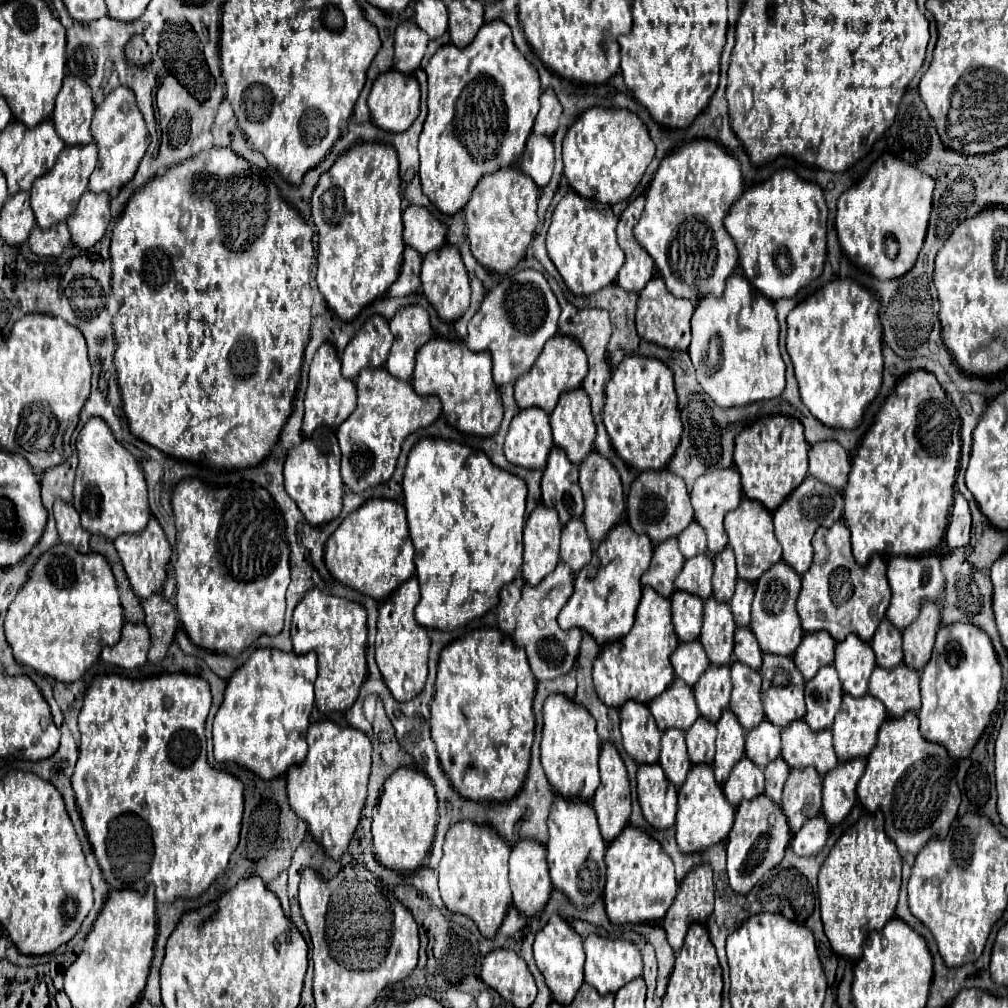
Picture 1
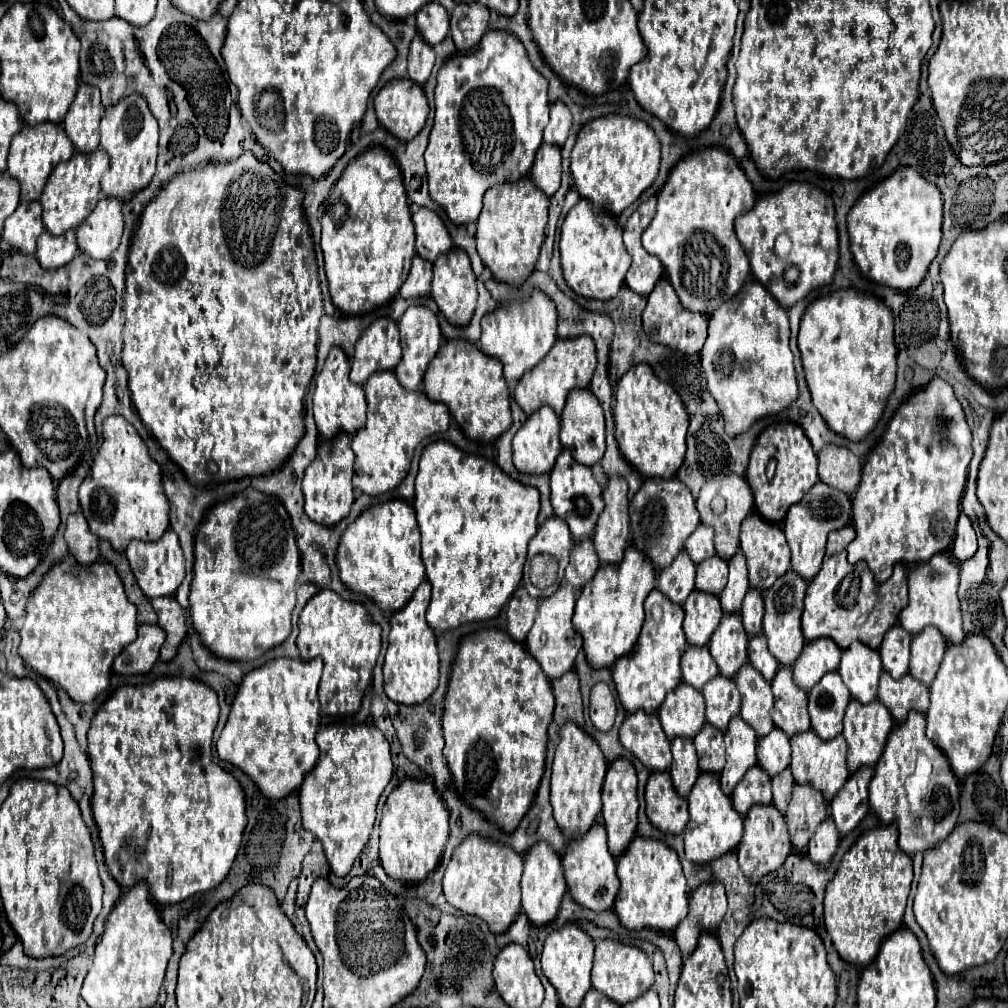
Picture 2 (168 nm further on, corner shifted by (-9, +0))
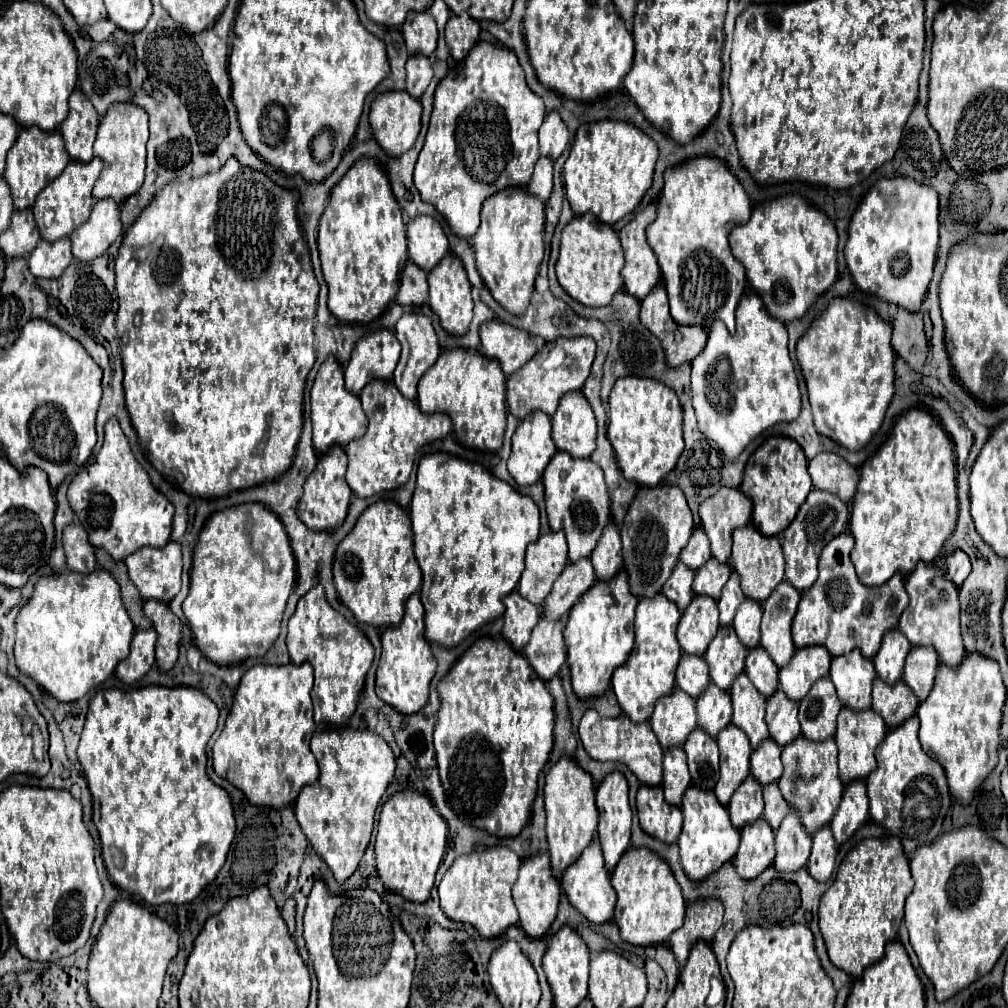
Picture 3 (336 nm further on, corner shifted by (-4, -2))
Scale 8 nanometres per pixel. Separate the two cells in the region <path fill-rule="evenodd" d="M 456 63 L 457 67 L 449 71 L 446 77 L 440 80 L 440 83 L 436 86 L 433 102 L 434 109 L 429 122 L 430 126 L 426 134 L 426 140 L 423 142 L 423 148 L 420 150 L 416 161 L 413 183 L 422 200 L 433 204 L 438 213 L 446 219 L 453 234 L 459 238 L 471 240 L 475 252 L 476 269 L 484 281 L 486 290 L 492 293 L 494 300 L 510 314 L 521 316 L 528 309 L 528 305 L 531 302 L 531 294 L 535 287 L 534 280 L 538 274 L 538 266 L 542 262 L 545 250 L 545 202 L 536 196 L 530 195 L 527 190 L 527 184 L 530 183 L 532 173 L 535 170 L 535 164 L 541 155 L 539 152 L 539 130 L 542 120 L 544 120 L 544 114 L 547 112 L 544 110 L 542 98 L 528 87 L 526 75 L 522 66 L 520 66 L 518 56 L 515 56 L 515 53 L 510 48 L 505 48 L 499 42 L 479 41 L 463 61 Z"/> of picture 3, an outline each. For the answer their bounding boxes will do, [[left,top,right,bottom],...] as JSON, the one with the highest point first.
[[413,41,544,240],[471,187,545,316]]

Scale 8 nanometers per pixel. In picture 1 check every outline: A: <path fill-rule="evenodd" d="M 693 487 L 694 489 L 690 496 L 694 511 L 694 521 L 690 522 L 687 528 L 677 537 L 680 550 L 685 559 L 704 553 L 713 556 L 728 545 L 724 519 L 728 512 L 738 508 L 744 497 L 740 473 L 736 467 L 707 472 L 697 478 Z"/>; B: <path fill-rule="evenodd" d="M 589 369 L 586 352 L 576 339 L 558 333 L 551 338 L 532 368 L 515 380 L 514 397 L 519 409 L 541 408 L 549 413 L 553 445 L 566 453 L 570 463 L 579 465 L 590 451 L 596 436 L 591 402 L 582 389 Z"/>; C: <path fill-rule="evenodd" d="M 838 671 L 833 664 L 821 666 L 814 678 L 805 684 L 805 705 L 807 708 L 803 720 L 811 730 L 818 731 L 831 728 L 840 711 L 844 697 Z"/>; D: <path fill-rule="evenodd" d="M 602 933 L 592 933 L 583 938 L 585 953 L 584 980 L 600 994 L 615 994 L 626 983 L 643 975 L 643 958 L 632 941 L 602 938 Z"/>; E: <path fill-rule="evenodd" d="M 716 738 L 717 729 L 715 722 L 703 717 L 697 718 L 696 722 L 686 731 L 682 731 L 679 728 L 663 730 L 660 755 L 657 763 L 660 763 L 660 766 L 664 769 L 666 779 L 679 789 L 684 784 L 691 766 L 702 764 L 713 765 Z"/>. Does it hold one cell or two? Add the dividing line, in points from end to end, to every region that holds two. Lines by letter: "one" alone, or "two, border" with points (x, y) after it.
A: two, border (694, 520), (703, 528), (706, 534), (708, 552)
B: two, border (580, 387), (564, 391), (558, 397), (551, 413)
C: one
D: one
E: two, border (685, 731), (684, 740), (687, 756), (693, 764)

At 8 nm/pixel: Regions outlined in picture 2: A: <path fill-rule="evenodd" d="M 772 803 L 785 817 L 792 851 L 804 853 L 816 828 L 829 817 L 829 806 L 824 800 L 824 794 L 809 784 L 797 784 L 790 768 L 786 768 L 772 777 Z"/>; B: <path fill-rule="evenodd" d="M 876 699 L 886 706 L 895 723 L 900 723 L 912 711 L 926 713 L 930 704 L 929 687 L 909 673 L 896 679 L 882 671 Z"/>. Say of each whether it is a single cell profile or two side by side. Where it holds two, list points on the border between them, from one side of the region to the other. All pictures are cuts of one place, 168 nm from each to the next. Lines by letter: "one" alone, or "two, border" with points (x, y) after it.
A: two, border (796, 783), (791, 789), (791, 796), (784, 815)
B: one

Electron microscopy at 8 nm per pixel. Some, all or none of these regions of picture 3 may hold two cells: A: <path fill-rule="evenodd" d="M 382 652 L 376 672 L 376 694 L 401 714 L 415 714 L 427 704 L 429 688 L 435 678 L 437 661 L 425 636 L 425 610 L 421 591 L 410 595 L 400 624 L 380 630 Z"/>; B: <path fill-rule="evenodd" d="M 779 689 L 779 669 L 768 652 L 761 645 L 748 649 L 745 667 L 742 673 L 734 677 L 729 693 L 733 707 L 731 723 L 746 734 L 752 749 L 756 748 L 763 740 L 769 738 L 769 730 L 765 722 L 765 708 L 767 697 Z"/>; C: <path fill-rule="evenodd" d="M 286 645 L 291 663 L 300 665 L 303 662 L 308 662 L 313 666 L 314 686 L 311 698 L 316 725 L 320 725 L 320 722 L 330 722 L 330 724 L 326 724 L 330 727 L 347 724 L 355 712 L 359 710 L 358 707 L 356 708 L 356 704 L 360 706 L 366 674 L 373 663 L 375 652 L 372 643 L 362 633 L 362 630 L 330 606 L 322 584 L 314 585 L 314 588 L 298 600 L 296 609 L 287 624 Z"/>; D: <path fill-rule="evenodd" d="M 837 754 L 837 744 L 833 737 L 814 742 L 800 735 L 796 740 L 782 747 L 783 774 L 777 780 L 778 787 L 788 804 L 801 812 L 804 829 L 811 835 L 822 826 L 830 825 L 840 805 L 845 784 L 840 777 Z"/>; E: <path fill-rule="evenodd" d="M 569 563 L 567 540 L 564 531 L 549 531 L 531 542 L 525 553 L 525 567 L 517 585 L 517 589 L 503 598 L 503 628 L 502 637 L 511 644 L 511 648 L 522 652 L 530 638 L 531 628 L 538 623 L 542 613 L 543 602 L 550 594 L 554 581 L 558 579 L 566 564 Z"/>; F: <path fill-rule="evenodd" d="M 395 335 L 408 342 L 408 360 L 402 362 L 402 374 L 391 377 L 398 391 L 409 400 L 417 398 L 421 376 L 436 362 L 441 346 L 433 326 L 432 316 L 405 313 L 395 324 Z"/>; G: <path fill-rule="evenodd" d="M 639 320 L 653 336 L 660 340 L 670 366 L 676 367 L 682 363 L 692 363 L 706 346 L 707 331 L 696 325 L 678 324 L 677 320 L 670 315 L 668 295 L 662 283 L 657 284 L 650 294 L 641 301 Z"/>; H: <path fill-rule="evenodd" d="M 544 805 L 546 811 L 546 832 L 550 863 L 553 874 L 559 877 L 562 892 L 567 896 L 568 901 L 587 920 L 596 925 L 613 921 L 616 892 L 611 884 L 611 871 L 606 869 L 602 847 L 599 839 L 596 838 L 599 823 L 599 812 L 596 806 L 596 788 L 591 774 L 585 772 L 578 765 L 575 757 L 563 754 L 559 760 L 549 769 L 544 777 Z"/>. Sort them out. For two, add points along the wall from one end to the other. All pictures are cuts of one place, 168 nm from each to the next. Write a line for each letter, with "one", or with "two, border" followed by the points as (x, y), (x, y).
A: one
B: two, border (743, 670), (755, 687), (766, 697)
C: one
D: one
E: two, border (517, 589), (524, 598), (541, 608)
F: one
G: one
H: two, border (595, 838), (562, 872), (560, 877)

